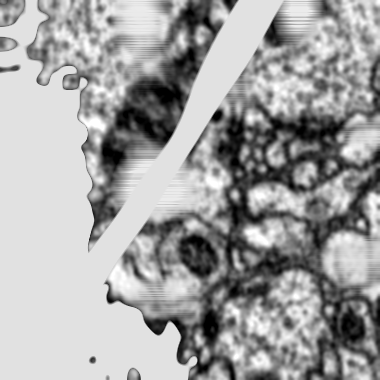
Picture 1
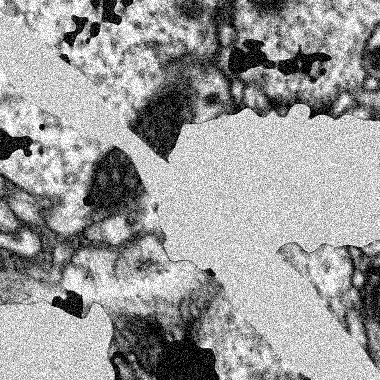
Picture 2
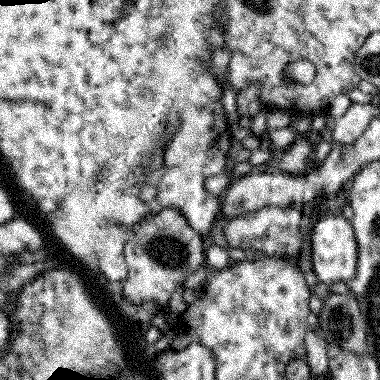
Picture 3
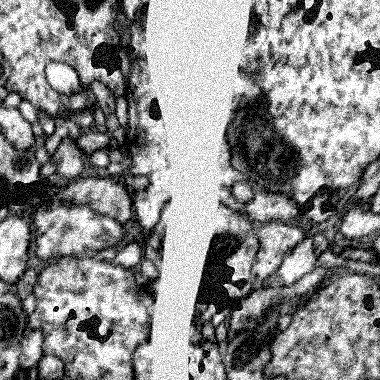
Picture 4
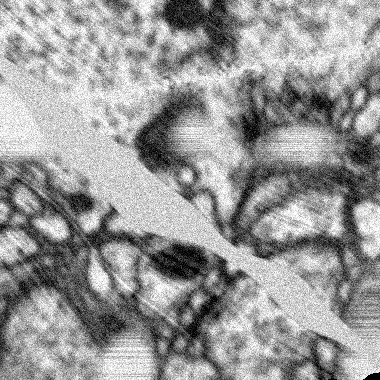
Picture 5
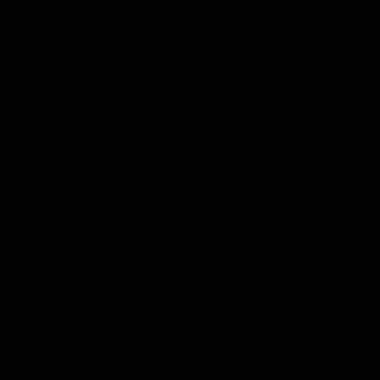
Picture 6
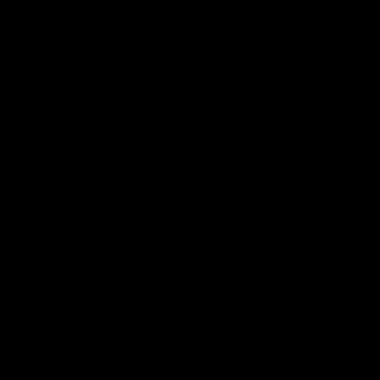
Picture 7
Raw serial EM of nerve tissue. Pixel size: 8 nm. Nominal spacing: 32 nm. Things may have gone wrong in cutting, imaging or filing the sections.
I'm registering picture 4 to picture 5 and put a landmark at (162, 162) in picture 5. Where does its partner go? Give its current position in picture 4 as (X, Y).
(273, 182)

